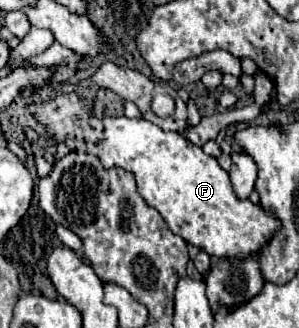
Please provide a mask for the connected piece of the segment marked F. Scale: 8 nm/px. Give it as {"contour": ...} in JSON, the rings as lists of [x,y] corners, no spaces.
{"contour":[[[57,95],[55,99],[43,103],[41,107],[29,105],[29,113],[35,113],[39,121],[45,125],[47,135],[53,137],[57,143],[67,141],[69,149],[81,149],[97,155],[105,167],[123,167],[131,173],[135,173],[137,189],[141,197],[155,207],[163,219],[167,221],[169,229],[175,235],[181,235],[189,245],[195,245],[199,249],[205,249],[209,255],[217,259],[245,259],[245,257],[259,257],[261,249],[269,243],[273,233],[281,229],[281,221],[261,205],[251,203],[249,199],[239,199],[231,187],[229,173],[221,169],[215,157],[209,157],[203,153],[201,147],[193,145],[185,137],[173,131],[163,131],[161,127],[153,125],[145,119],[127,119],[127,117],[91,117],[87,111],[89,103],[77,95]]]}

